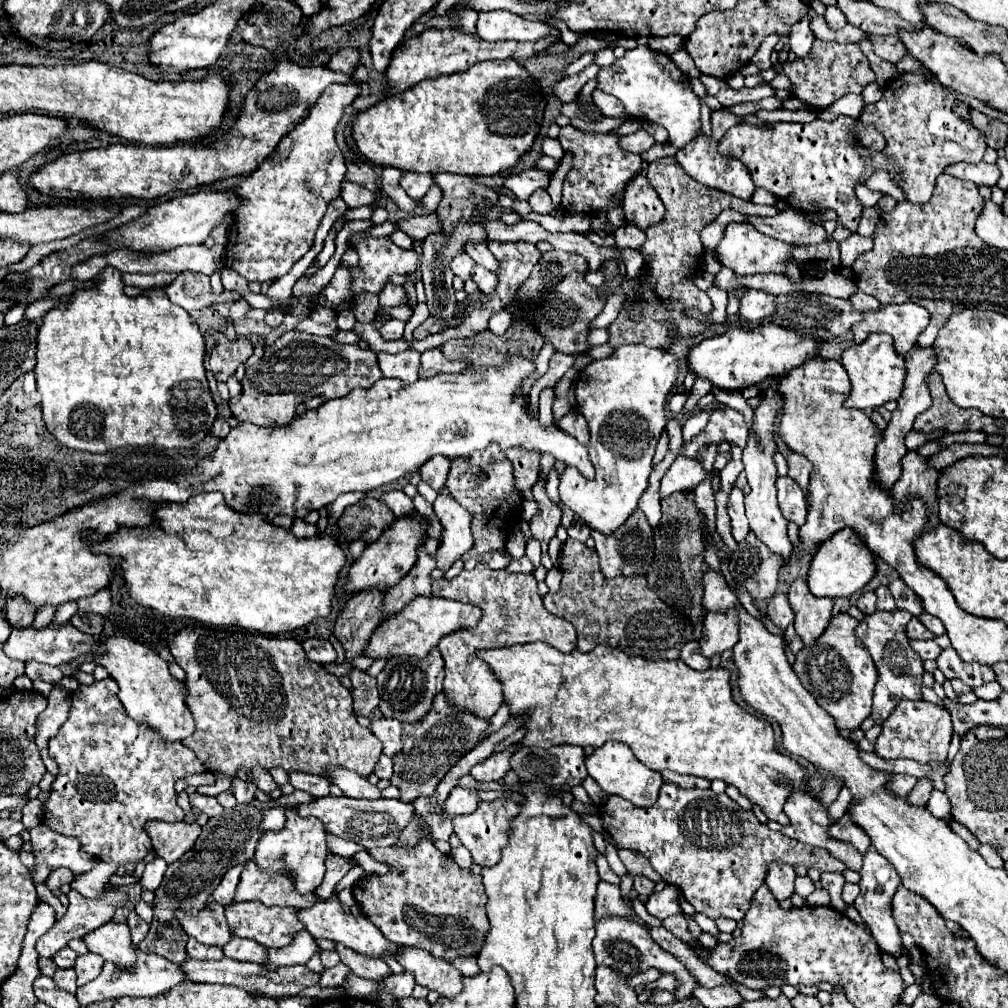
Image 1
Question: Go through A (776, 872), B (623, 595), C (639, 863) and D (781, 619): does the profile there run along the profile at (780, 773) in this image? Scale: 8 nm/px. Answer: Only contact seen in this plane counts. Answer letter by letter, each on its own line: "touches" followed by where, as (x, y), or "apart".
A: apart
B: touches (625, 653)
C: apart
D: apart

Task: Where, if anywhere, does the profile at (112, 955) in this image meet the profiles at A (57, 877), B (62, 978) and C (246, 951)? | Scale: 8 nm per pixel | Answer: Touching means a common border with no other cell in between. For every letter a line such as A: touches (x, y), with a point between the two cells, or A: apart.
A: apart
B: apart
C: apart

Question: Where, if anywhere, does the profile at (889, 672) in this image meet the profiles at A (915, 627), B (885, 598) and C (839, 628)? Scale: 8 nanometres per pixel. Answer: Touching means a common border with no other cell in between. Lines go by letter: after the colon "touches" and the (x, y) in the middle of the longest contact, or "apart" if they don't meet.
A: touches (906, 627)
B: touches (887, 610)
C: touches (873, 663)

